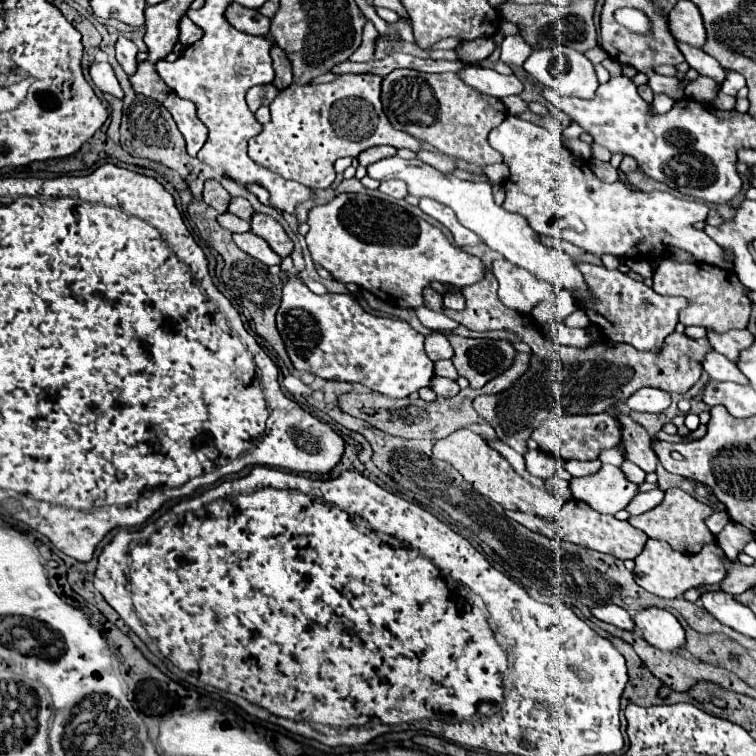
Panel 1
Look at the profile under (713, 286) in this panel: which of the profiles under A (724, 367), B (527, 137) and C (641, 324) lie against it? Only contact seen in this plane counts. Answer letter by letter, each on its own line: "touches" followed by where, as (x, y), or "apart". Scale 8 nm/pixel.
A: apart
B: touches (714, 265)
C: touches (673, 295)

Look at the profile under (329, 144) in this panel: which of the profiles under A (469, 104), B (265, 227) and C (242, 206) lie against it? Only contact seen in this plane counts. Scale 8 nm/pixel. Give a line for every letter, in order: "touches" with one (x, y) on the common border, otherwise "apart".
A: touches (388, 118)
B: apart
C: apart

